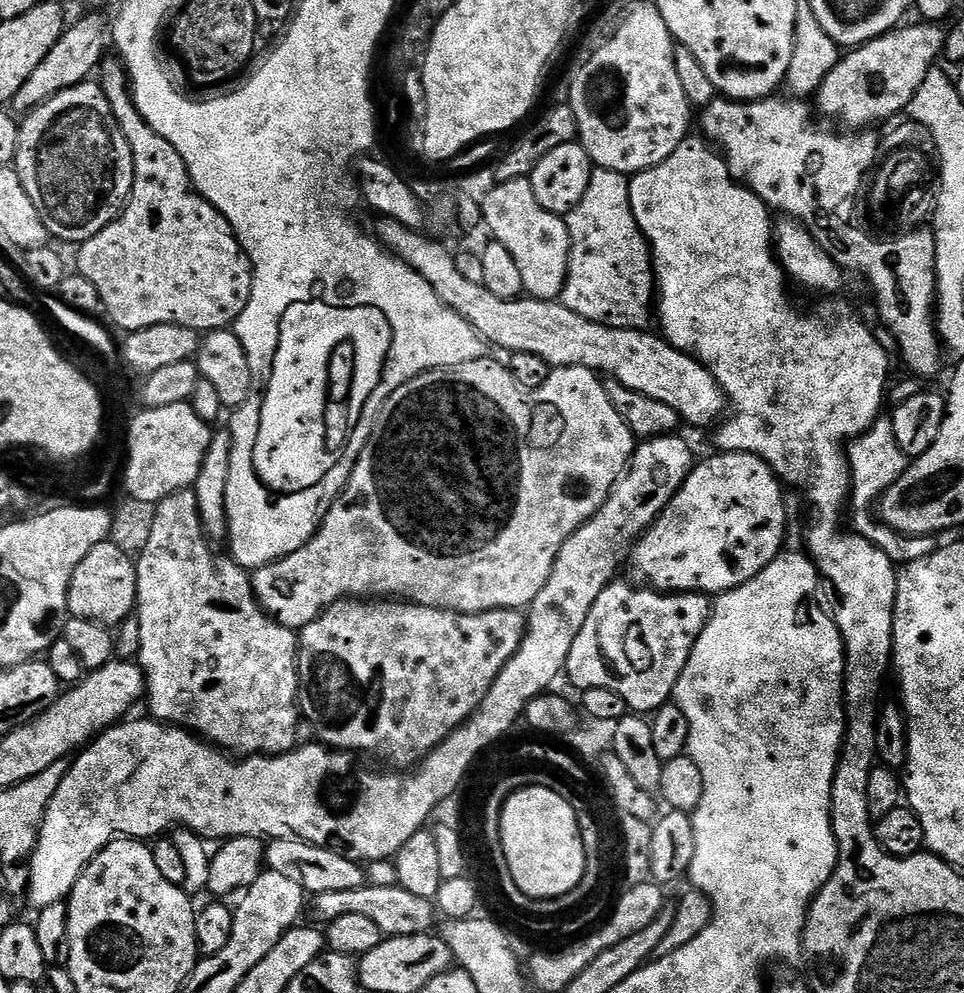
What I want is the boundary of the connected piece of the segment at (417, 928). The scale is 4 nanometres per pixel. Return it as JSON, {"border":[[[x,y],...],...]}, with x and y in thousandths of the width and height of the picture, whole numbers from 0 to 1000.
{"border":[[[382,890],[367,896],[338,896],[327,899],[328,918],[343,928],[346,924],[355,924],[355,920],[376,920],[392,933],[399,944],[405,943],[439,943],[449,938],[448,930],[454,926],[454,915],[449,907],[434,904],[434,900],[425,900],[425,896],[409,892],[388,892]]]}

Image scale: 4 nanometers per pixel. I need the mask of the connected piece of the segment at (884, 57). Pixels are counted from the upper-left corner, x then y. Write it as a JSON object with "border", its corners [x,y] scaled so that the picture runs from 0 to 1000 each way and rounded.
{"border":[[[953,22],[947,28],[930,27],[928,30],[920,32],[917,36],[912,36],[910,40],[905,40],[900,44],[893,44],[891,48],[885,48],[861,70],[857,83],[853,83],[849,94],[851,109],[859,117],[864,117],[867,121],[872,121],[880,131],[896,131],[899,125],[913,125],[916,121],[921,121],[924,117],[929,117],[934,112],[941,110],[945,106],[948,95],[963,78],[967,64],[972,59],[976,59],[979,45],[981,43],[981,32],[978,32],[976,25],[971,22]]]}

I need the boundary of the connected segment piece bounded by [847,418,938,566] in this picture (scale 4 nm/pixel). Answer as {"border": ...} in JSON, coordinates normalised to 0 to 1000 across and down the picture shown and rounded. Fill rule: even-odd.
{"border":[[[924,422],[910,423],[900,434],[883,444],[879,457],[880,468],[884,471],[882,524],[884,520],[883,531],[888,539],[898,541],[904,548],[911,550],[911,554],[915,554],[934,570],[940,570],[952,562],[961,562],[966,556],[971,555],[973,551],[971,540],[940,540],[936,536],[928,536],[922,528],[914,526],[907,519],[907,509],[923,489],[932,485],[932,481],[938,476],[940,470],[940,460],[932,449],[932,441],[927,441],[927,429]]]}

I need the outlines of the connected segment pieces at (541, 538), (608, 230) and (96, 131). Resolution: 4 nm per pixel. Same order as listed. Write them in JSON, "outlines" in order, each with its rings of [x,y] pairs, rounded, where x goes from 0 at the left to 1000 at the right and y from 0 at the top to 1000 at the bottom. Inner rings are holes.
{"outlines":[[[[503,361],[501,363],[489,363],[471,373],[467,371],[454,371],[451,375],[440,375],[437,379],[430,379],[425,385],[413,389],[413,393],[409,393],[409,397],[405,397],[405,401],[400,401],[400,405],[394,410],[394,415],[390,418],[390,424],[386,430],[384,441],[380,445],[376,457],[369,462],[369,468],[361,482],[361,488],[357,490],[357,494],[353,496],[352,502],[342,510],[342,514],[336,520],[336,525],[332,527],[332,533],[324,539],[322,546],[317,546],[317,550],[305,554],[305,558],[295,560],[291,564],[286,564],[283,568],[277,568],[276,570],[265,573],[260,577],[261,592],[266,596],[266,603],[270,611],[283,624],[287,624],[296,632],[302,632],[304,634],[315,632],[322,626],[326,626],[326,622],[333,620],[343,608],[349,608],[353,604],[360,604],[362,602],[414,602],[419,606],[437,608],[438,610],[446,610],[447,612],[457,612],[459,614],[467,614],[468,616],[507,616],[508,614],[517,614],[518,612],[547,613],[551,609],[553,602],[558,598],[558,594],[562,594],[562,590],[566,590],[566,586],[573,577],[575,566],[579,562],[579,554],[583,554],[586,546],[593,541],[593,537],[599,536],[631,505],[631,499],[635,496],[635,490],[650,475],[652,467],[656,466],[656,456],[662,450],[661,440],[656,438],[654,429],[641,417],[641,413],[631,399],[630,390],[624,386],[624,383],[622,387],[622,383],[623,380],[610,371],[574,371],[573,376],[566,381],[566,385],[562,385],[562,389],[546,392],[540,391],[535,386],[535,382],[531,380],[531,376],[527,374],[526,370],[520,364],[518,367],[515,363]]],[[[615,168],[612,187],[604,195],[604,203],[587,219],[593,251],[589,257],[589,279],[585,285],[583,304],[604,320],[620,324],[630,330],[659,330],[668,332],[678,322],[678,299],[682,297],[680,276],[676,252],[666,236],[654,207],[652,178],[632,169]]],[[[88,83],[76,89],[64,91],[59,97],[48,102],[47,105],[41,105],[38,109],[32,110],[26,117],[29,118],[26,119],[25,125],[23,121],[20,126],[21,142],[19,143],[19,151],[15,162],[19,179],[23,179],[23,187],[27,191],[27,195],[31,195],[31,203],[35,203],[35,211],[39,211],[51,239],[58,241],[59,238],[62,242],[72,242],[76,248],[82,248],[88,242],[98,240],[98,236],[105,234],[111,226],[115,226],[124,217],[129,206],[133,203],[133,196],[137,194],[137,184],[139,183],[139,159],[135,151],[135,143],[131,143],[124,125],[116,118],[114,103],[104,89],[103,84],[100,83]]]]}

